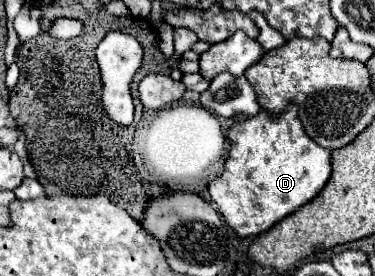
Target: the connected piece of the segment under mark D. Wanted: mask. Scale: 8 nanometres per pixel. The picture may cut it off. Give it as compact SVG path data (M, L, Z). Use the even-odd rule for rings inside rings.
M288 106L280 118L272 118L262 110L240 126L232 126L226 138L230 140L230 156L224 172L208 184L208 194L238 238L270 230L276 222L318 196L330 178L330 152L308 138L298 120L296 106Z

